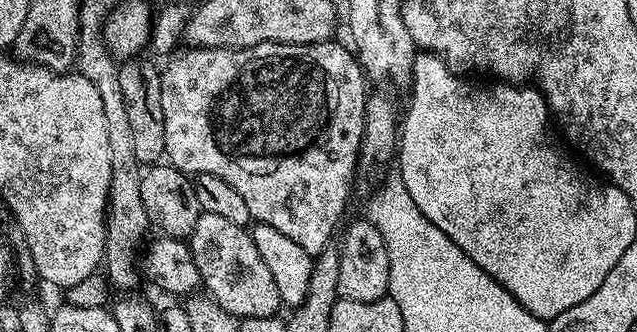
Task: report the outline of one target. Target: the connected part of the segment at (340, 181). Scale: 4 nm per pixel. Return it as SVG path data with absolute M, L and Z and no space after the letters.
M330 39L310 45L288 45L264 41L255 47L246 49L198 49L186 48L186 53L178 52L164 62L161 69L161 98L163 99L163 131L165 132L165 157L168 164L182 169L187 174L219 175L226 183L231 183L235 191L247 203L247 211L254 222L275 227L283 231L287 239L299 243L303 251L311 254L322 253L326 245L334 240L333 232L349 205L349 192L353 189L353 176L359 170L361 141L365 138L365 98L367 96L367 78L357 62L356 56L348 48L336 45Z

